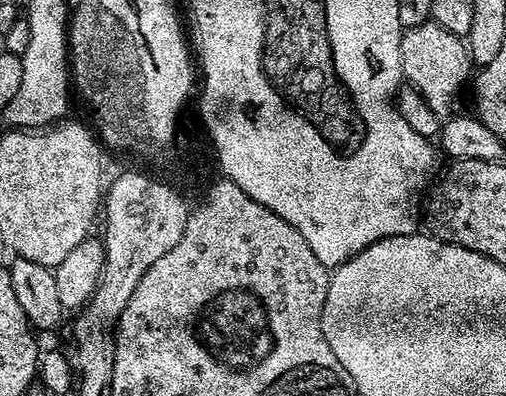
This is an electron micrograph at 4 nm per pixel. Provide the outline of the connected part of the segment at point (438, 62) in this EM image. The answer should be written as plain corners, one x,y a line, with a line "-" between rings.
434,21
408,27
402,32
401,69
404,80
419,90
421,97
425,97
429,109
433,109
433,113
441,117
452,114
451,106
458,101
463,86
466,83
468,86
473,75
471,52
468,51
466,42

